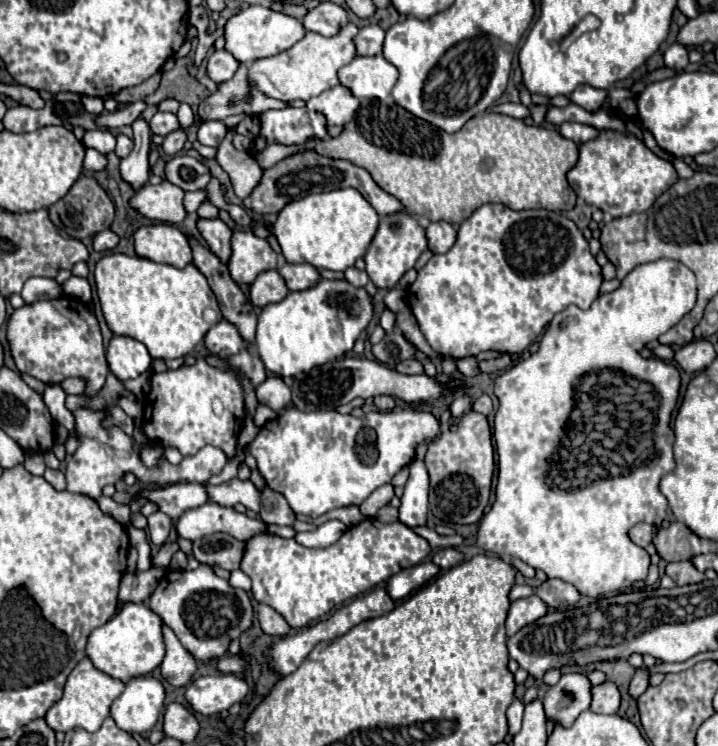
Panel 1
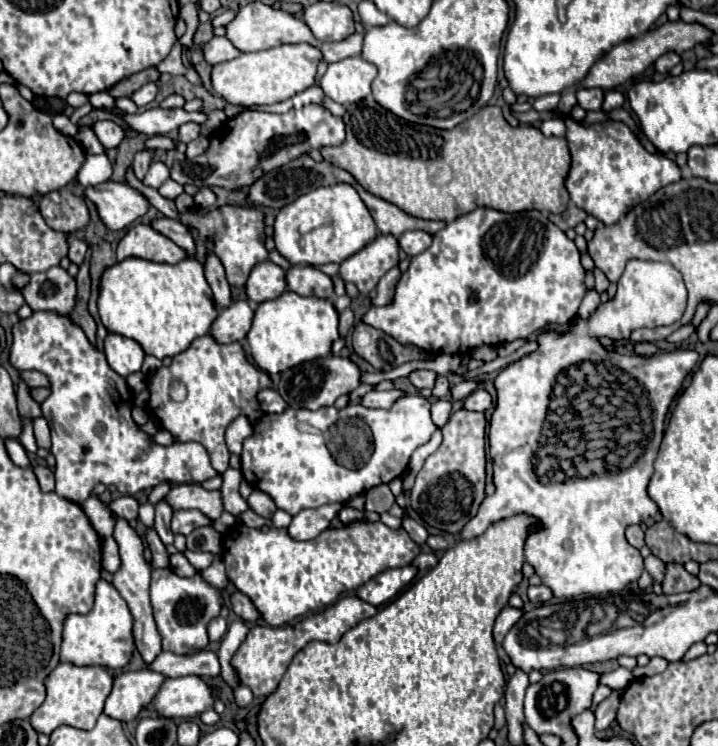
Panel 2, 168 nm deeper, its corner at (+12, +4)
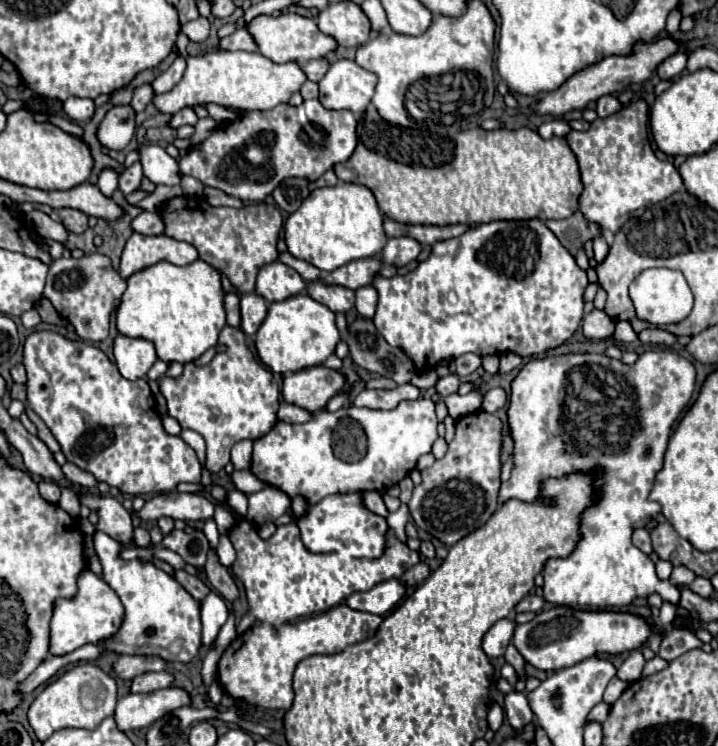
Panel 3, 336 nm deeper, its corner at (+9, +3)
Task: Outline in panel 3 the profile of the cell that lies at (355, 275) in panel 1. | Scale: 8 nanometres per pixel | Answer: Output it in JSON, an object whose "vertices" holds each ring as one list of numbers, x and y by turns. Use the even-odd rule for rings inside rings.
{"vertices":[[371,285,361,287,361,289,355,291,355,309,359,311,359,315,363,315,367,319,371,319,375,315,377,301,379,301,377,289,373,289]]}

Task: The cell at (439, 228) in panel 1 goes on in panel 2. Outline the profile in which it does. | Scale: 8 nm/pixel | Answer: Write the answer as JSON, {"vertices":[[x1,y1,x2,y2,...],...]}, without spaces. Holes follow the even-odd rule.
{"vertices":[[404,232,400,238,398,238,398,246,400,250,404,250,408,256,416,256,420,252,424,252,428,246,432,244,432,236,428,236,426,232]]}

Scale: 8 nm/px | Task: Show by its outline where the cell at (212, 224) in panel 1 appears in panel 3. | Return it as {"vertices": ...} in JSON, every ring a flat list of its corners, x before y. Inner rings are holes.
{"vertices":[[225,293,225,313,227,313,227,325,231,327,239,327,239,297,235,293]]}

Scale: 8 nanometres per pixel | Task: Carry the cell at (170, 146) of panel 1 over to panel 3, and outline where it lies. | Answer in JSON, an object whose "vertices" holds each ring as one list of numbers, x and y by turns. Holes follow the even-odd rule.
{"vertices":[[137,161,135,165,131,165,129,169,125,169,121,175,119,175,119,189,129,195,133,191,137,191,141,187,141,181,143,181,143,167,141,163]]}

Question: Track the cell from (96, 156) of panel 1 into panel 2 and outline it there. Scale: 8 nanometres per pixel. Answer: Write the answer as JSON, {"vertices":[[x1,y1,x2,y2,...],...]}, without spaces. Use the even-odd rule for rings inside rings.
{"vertices":[[106,154,100,156,86,156,86,162,82,164,78,172,78,184,82,186,96,186,102,182,108,182,112,176,112,162,108,160]]}

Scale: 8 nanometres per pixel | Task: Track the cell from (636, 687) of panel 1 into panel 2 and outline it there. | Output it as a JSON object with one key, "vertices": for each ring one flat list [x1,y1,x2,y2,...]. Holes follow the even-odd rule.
{"vertices":[[614,690,612,692,612,696,608,696,604,702,600,702,598,704,598,708,596,708,596,730,606,730,612,722,614,722,614,718,616,718,616,708,618,708,618,704,620,704,620,694,622,694,622,690]]}

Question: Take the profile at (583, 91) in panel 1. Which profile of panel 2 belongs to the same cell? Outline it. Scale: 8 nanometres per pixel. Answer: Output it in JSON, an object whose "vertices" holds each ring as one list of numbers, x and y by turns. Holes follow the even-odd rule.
{"vertices":[[580,88,580,90,576,90,576,98,578,98,578,104,584,110,600,110,602,102,604,102,604,90,600,90,600,88]]}

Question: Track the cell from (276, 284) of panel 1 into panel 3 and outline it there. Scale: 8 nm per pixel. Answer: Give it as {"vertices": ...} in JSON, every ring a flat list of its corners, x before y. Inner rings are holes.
{"vertices":[[273,261,265,265,259,271,255,285,255,293,261,295,267,303,289,299,301,293,303,289,305,289,305,281,301,279,301,275,295,269,283,265,281,261]]}

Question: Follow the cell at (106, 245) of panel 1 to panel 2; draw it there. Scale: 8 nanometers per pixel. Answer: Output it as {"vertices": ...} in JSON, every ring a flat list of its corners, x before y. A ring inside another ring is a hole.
{"vertices":[[66,234,66,242,68,242,68,258,74,262,74,264,82,264,84,260,84,254,86,254,86,242,84,240,78,240,70,234]]}

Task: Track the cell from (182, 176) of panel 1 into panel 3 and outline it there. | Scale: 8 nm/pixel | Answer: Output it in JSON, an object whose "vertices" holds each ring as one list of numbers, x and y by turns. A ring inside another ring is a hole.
{"vertices":[[311,99,311,105,307,103,303,105,303,109,289,107,287,103,277,105,271,111,271,119,269,111,249,111,247,117,239,117,231,125,215,129,213,135,203,141,203,151,191,147,189,153,179,159,179,167,183,175,191,175,203,185,221,189,233,197,239,197,241,201,263,201,287,177,307,177,311,181,317,181,335,163,347,161,357,145,355,125,357,123,351,111,325,109,317,99]]}

